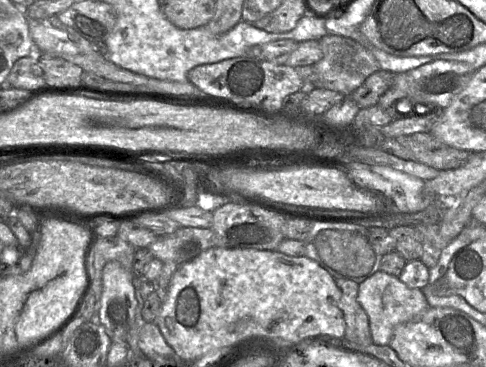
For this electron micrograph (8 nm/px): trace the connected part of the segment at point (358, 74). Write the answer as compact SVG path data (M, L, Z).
M327 34L319 39L323 57L313 64L314 87L333 90L349 97L380 65L371 51L348 37Z

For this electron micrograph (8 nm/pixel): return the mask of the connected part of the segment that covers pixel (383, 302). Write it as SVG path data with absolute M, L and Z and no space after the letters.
M380 270L359 284L358 302L368 315L373 343L379 346L389 345L398 325L420 319L430 308L421 289L409 288L398 277Z

